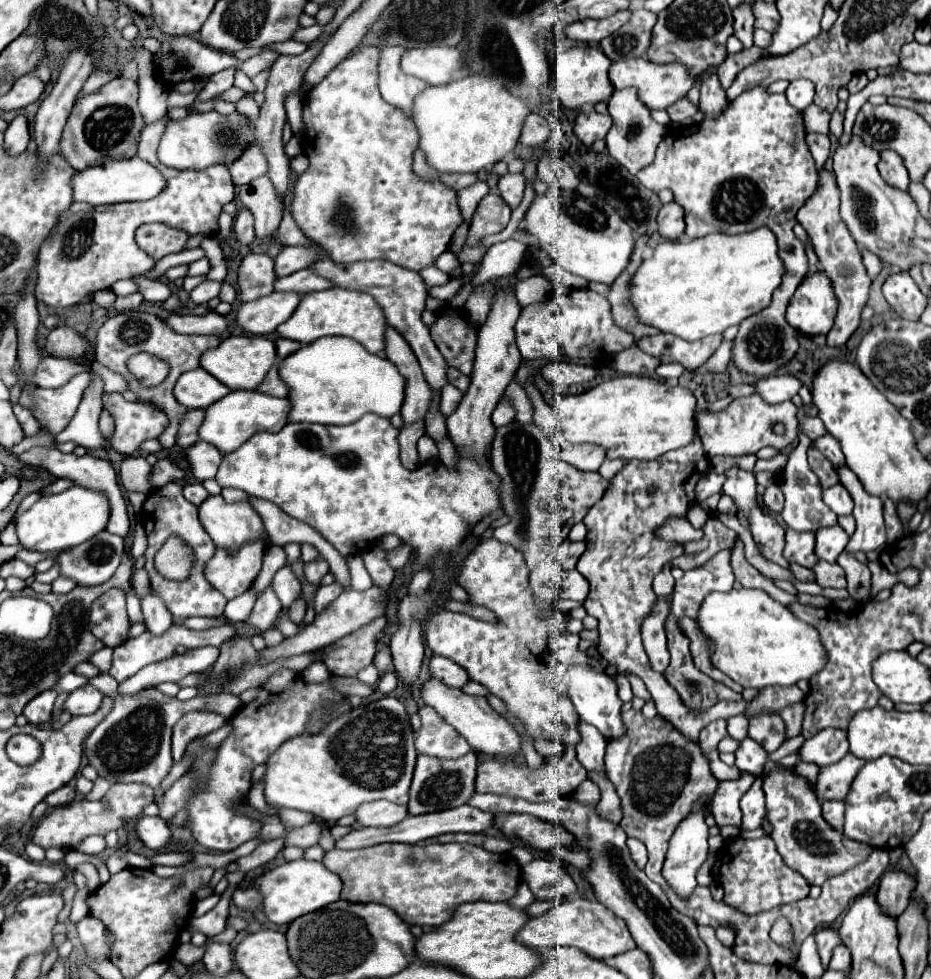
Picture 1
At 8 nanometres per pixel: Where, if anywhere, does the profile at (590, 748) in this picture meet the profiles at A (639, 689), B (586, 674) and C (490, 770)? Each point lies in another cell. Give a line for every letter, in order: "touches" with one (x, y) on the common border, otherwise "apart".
A: apart
B: touches (595, 729)
C: touches (578, 760)

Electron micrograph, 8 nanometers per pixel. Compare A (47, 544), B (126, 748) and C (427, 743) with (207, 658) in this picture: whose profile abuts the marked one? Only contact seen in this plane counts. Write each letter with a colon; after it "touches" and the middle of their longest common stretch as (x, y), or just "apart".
A: apart
B: touches (136, 691)
C: apart

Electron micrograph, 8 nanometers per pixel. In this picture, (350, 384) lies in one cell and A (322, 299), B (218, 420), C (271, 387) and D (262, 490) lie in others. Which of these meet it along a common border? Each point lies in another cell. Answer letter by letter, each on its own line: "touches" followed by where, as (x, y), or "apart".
A: touches (343, 336)
B: touches (288, 409)
C: touches (282, 380)
D: touches (339, 424)

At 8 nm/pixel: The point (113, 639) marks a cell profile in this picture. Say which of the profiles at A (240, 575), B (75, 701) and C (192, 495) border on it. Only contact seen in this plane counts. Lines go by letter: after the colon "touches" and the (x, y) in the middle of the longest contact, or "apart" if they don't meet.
A: apart
B: apart
C: apart

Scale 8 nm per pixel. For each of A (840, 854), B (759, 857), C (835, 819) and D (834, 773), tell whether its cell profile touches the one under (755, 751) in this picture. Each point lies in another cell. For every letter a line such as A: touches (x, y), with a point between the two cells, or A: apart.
A: touches (764, 767)
B: apart
C: apart
D: apart

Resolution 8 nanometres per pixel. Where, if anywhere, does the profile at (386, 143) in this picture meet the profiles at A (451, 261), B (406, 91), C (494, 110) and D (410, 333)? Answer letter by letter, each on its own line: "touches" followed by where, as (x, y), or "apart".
A: touches (440, 254)
B: touches (381, 94)
C: touches (418, 132)
D: touches (373, 259)

